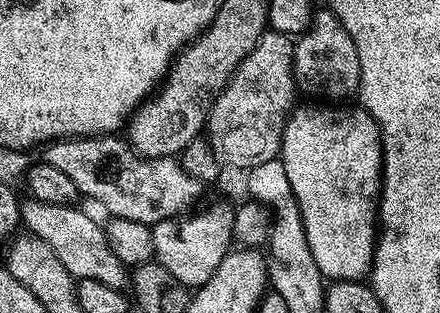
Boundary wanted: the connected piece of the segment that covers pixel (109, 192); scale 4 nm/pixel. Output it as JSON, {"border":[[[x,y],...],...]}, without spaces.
{"border":[[[112,133],[59,138],[50,141],[41,152],[40,161],[61,169],[75,184],[78,195],[85,197],[86,194],[87,197],[94,198],[99,205],[105,206],[106,215],[123,220],[135,220],[148,227],[168,218],[184,215],[194,205],[192,202],[200,196],[203,190],[203,183],[187,176],[187,172],[176,157],[142,158],[136,150],[130,147],[128,141],[121,139],[120,142]]]}

